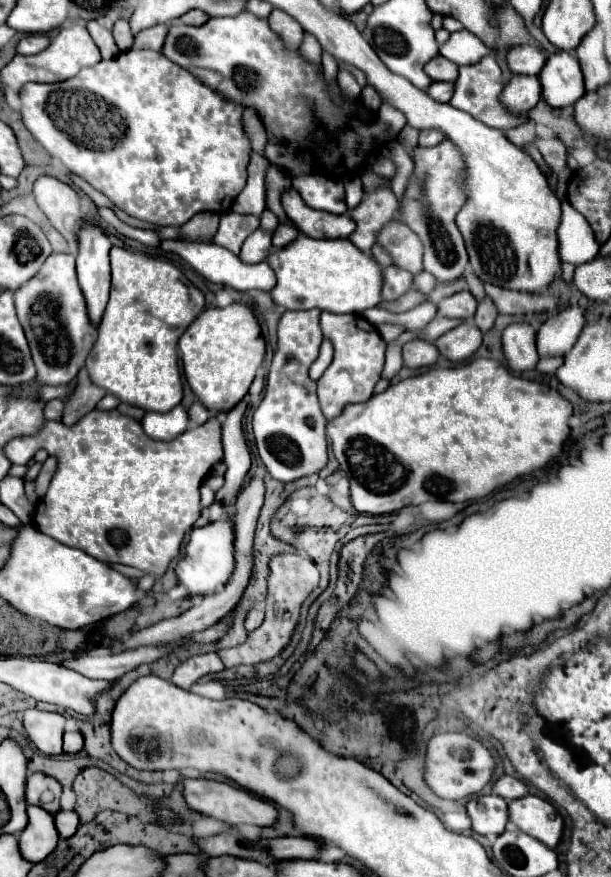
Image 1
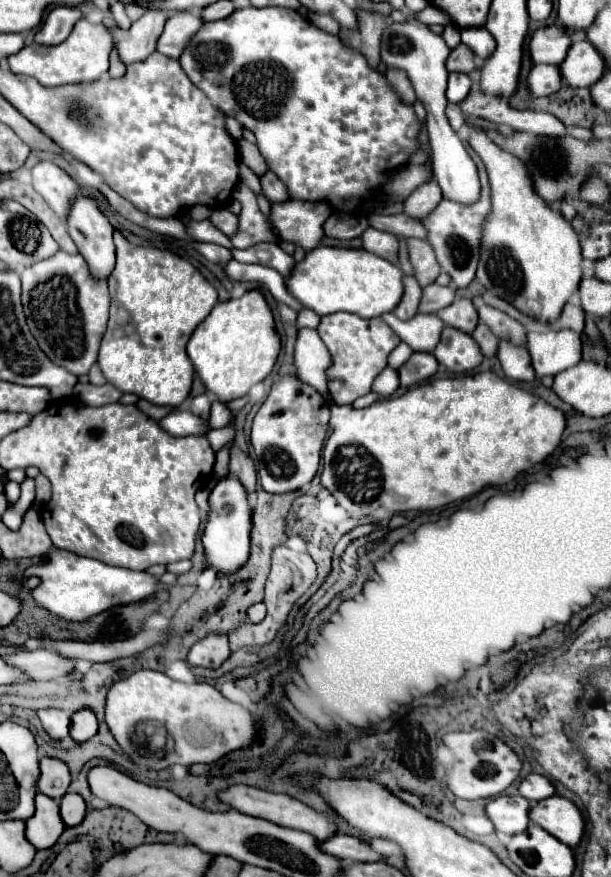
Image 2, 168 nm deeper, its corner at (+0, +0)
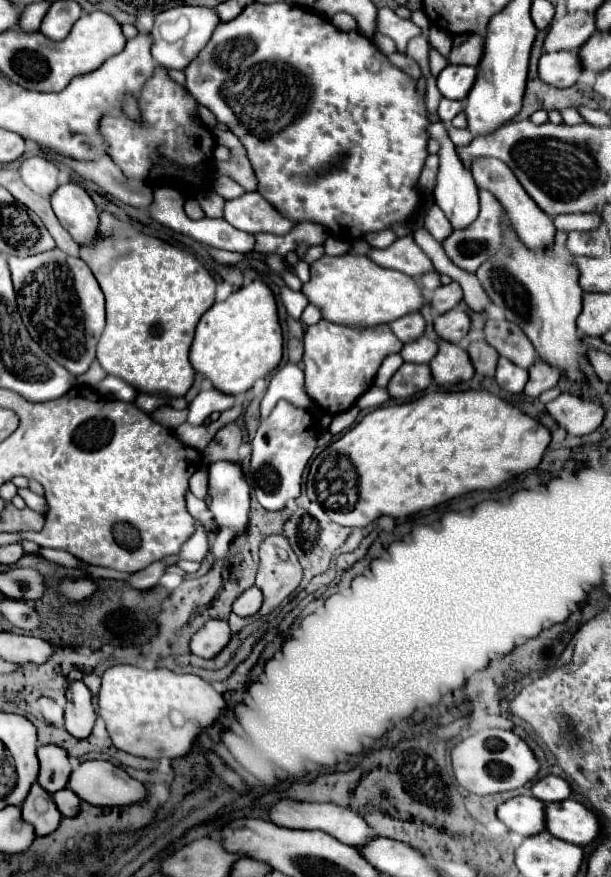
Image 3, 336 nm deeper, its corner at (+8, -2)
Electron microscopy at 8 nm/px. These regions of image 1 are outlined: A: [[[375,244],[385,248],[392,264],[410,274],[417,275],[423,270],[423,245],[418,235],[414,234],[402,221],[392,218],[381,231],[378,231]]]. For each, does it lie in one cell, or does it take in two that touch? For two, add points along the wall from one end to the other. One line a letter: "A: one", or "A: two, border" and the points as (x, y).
A: one

